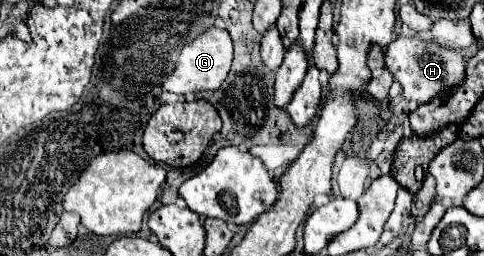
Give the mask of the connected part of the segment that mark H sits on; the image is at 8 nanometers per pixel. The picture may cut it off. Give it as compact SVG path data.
M400 35L392 45L386 47L386 67L394 75L394 79L402 85L404 97L408 101L416 101L418 105L424 105L426 101L432 101L438 93L444 93L446 89L454 89L454 85L462 83L466 61L446 47L440 47L436 41L424 41L418 35Z

